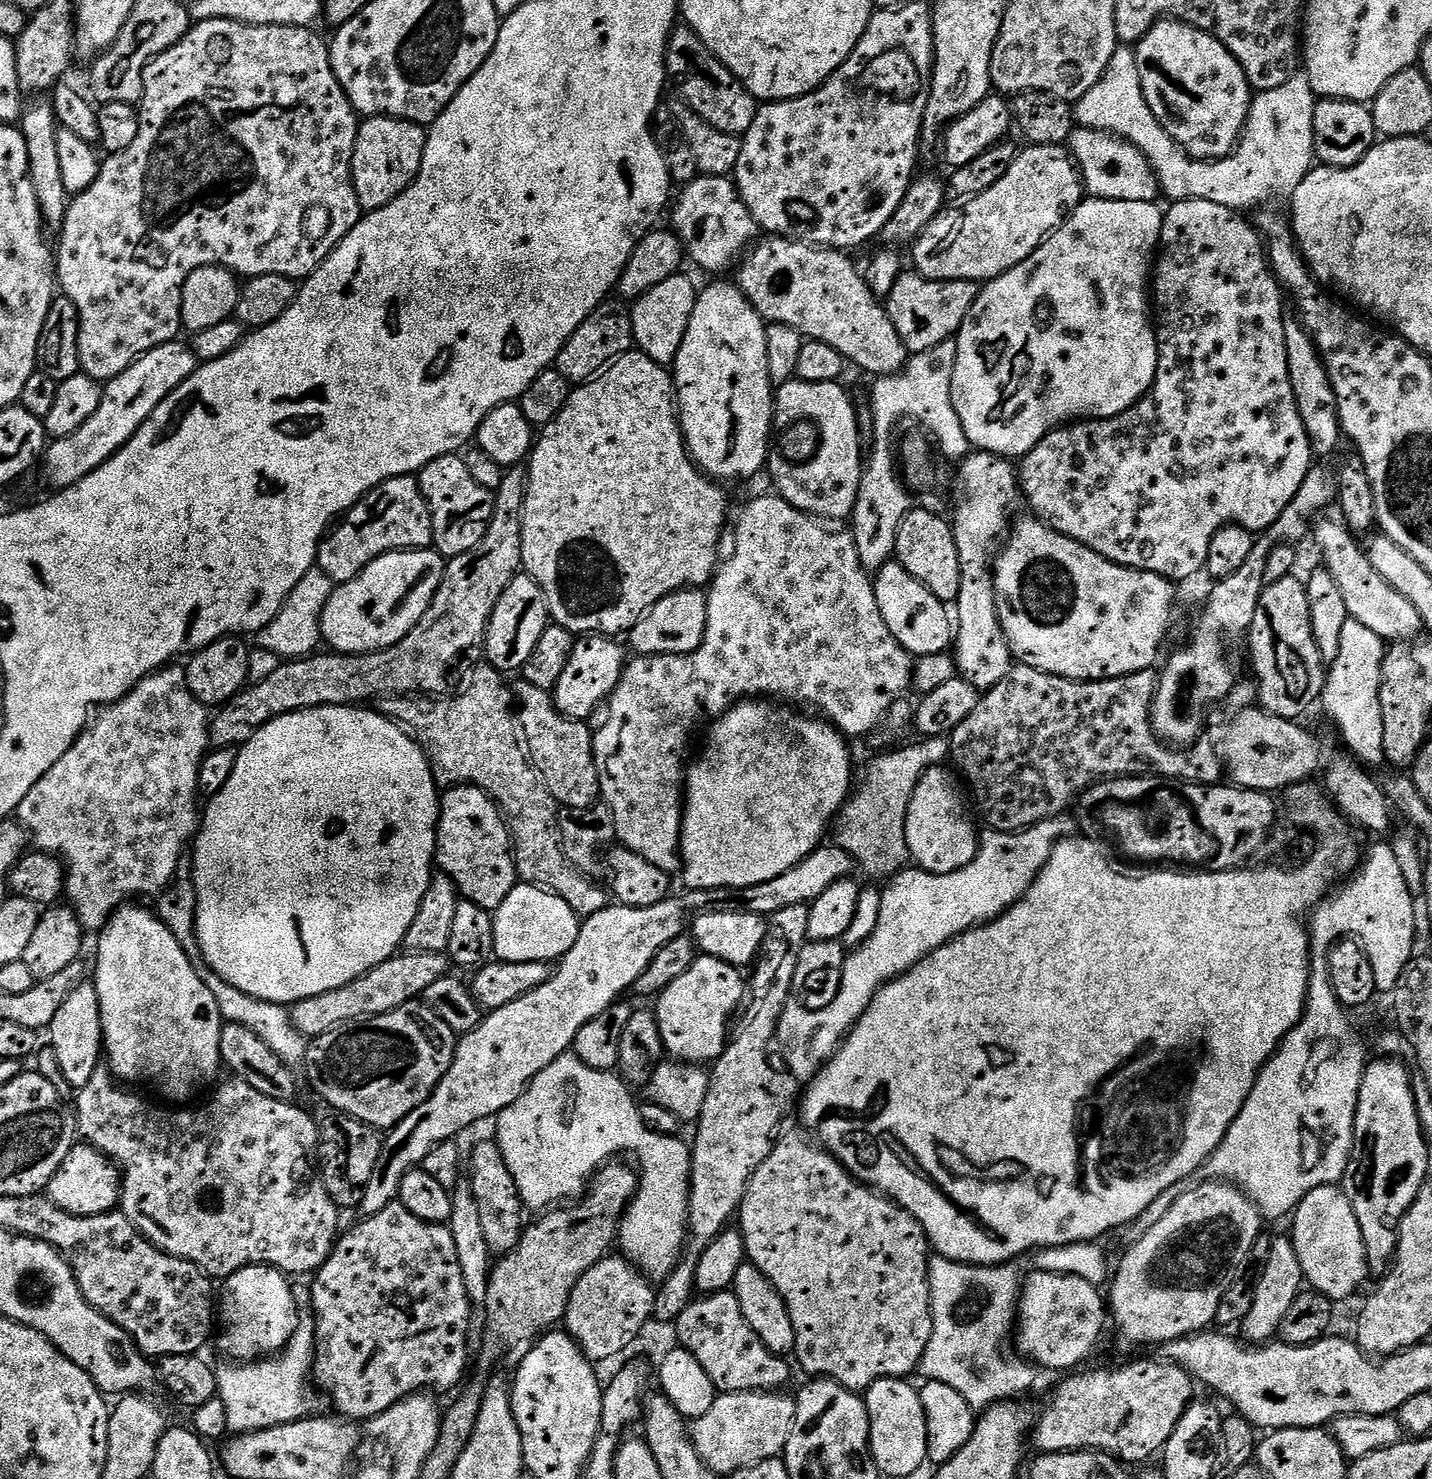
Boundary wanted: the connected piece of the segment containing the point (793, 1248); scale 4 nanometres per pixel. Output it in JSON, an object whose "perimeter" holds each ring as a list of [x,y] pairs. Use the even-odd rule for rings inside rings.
{"perimeter":[[[784,1140],[773,1147],[772,1152],[762,1166],[748,1180],[748,1188],[744,1191],[744,1200],[738,1209],[738,1230],[744,1239],[744,1254],[747,1263],[752,1264],[778,1290],[778,1294],[786,1302],[786,1310],[790,1314],[790,1322],[794,1322],[794,1338],[796,1347],[794,1356],[812,1378],[836,1380],[843,1388],[857,1394],[863,1393],[872,1383],[879,1379],[908,1378],[919,1369],[926,1348],[932,1341],[934,1322],[932,1321],[932,1299],[930,1298],[930,1245],[928,1236],[922,1226],[912,1215],[896,1205],[895,1200],[871,1189],[866,1184],[852,1177],[837,1160],[828,1153],[827,1148],[808,1140]]]}

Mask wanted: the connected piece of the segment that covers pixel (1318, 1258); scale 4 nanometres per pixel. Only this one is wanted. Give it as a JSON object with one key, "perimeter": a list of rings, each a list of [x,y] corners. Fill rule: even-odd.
{"perimeter":[[[1327,1184],[1310,1190],[1306,1194],[1306,1198],[1302,1198],[1296,1211],[1291,1213],[1291,1220],[1290,1239],[1298,1254],[1298,1262],[1304,1271],[1307,1287],[1313,1292],[1321,1292],[1323,1296],[1333,1302],[1339,1302],[1339,1300],[1346,1299],[1347,1296],[1354,1295],[1359,1290],[1364,1276],[1369,1275],[1368,1261],[1362,1230],[1358,1224],[1358,1218],[1354,1218],[1354,1206],[1350,1202],[1350,1198],[1346,1198],[1343,1187]]]}

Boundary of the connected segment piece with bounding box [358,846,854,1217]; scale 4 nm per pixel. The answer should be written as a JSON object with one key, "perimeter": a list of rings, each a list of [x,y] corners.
{"perimeter":[[[821,846],[813,850],[809,856],[802,858],[802,862],[798,862],[794,866],[790,866],[790,870],[786,870],[782,874],[778,874],[778,878],[770,878],[770,882],[758,882],[754,886],[742,886],[741,888],[698,888],[695,890],[685,891],[685,896],[681,900],[675,900],[675,898],[669,898],[658,902],[657,904],[645,904],[643,906],[633,906],[631,904],[622,904],[619,902],[609,903],[608,907],[598,910],[598,914],[593,916],[583,917],[582,923],[580,925],[580,933],[578,938],[574,942],[574,946],[566,955],[559,961],[558,967],[552,973],[552,980],[546,982],[542,986],[538,986],[538,990],[534,990],[530,994],[526,994],[522,998],[518,998],[514,1002],[510,1002],[506,1006],[501,1008],[491,1009],[481,1019],[480,1024],[474,1030],[463,1033],[457,1039],[456,1042],[456,1053],[452,1059],[452,1065],[450,1070],[446,1070],[446,1074],[442,1078],[440,1085],[432,1091],[432,1096],[426,1102],[422,1102],[422,1106],[418,1106],[414,1111],[411,1112],[406,1118],[402,1118],[402,1122],[398,1122],[395,1128],[391,1129],[383,1137],[384,1149],[380,1152],[380,1157],[378,1158],[378,1166],[374,1166],[374,1174],[370,1174],[370,1182],[366,1182],[366,1190],[362,1194],[362,1202],[358,1209],[359,1215],[361,1217],[373,1216],[378,1214],[378,1210],[386,1210],[386,1206],[397,1203],[398,1197],[400,1195],[400,1187],[402,1186],[402,1178],[406,1178],[406,1174],[412,1171],[413,1168],[423,1165],[426,1154],[430,1154],[430,1150],[434,1150],[439,1144],[444,1144],[447,1140],[456,1140],[459,1137],[459,1132],[464,1132],[467,1130],[471,1124],[476,1124],[479,1120],[491,1121],[493,1118],[500,1115],[502,1110],[506,1110],[511,1104],[521,1096],[526,1089],[528,1089],[528,1084],[532,1079],[534,1079],[537,1074],[542,1070],[546,1070],[546,1066],[550,1066],[550,1062],[554,1062],[560,1056],[565,1055],[575,1045],[576,1035],[578,1030],[582,1030],[582,1026],[586,1026],[586,1022],[590,1022],[594,1018],[598,1018],[598,1014],[602,1014],[606,1009],[612,1007],[613,1004],[617,1003],[621,999],[620,996],[624,991],[631,989],[635,985],[638,977],[646,970],[646,966],[650,966],[650,962],[654,962],[654,958],[658,954],[658,950],[662,950],[662,946],[666,946],[674,938],[685,935],[686,929],[689,927],[690,921],[697,914],[701,912],[745,912],[746,914],[758,914],[765,918],[772,917],[777,914],[778,911],[784,910],[788,906],[798,906],[799,904],[811,905],[813,900],[818,898],[818,894],[822,894],[825,890],[830,890],[830,886],[834,886],[834,882],[839,880],[847,880],[853,875],[852,868],[854,872],[854,862],[850,858],[850,854],[846,854],[846,850],[842,850],[838,846],[831,846],[832,848],[827,848],[827,846]]]}

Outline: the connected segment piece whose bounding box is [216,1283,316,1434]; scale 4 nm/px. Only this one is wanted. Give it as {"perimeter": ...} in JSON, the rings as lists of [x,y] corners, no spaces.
{"perimeter":[[[297,1283],[292,1289],[292,1297],[296,1303],[296,1329],[288,1340],[286,1347],[271,1358],[261,1359],[259,1362],[228,1362],[216,1374],[216,1391],[220,1401],[226,1406],[226,1420],[228,1431],[232,1434],[257,1432],[273,1428],[279,1424],[289,1424],[295,1420],[303,1420],[309,1415],[308,1384],[310,1388],[310,1369],[316,1351],[316,1320],[312,1316],[312,1289],[307,1283]]]}

